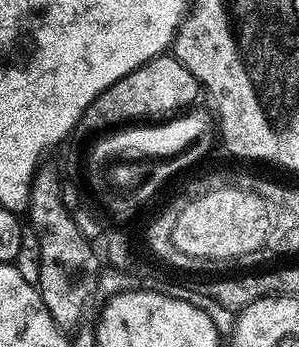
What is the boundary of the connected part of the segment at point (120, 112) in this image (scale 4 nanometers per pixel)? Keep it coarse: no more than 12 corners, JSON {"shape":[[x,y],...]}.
{"shape":[[160,55],[110,85],[83,112],[87,129],[167,119],[201,86]]}

